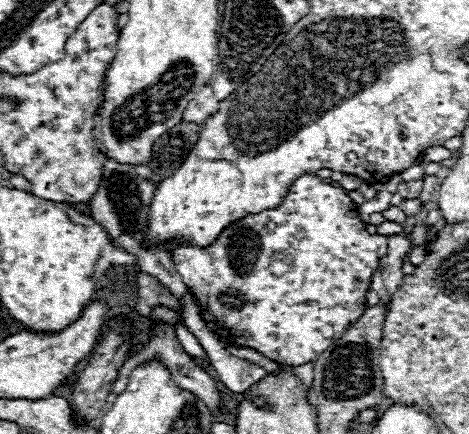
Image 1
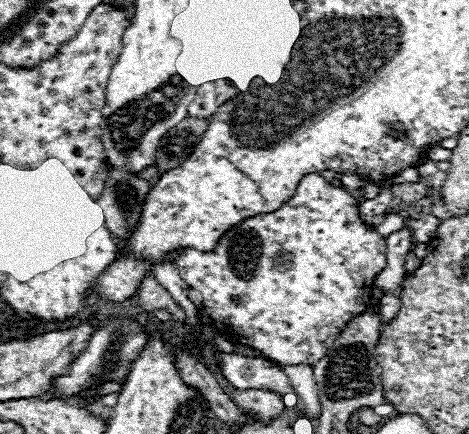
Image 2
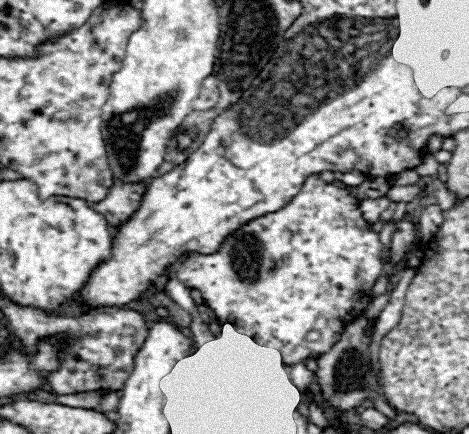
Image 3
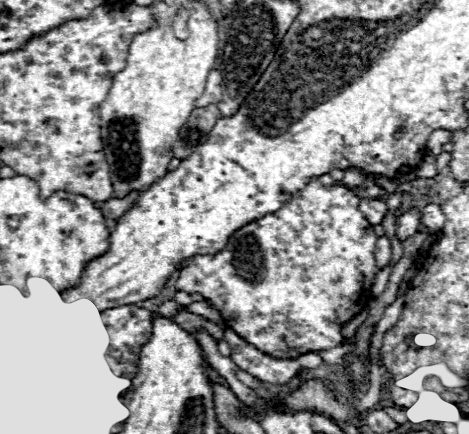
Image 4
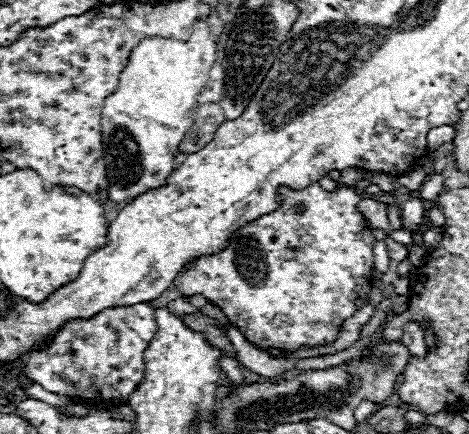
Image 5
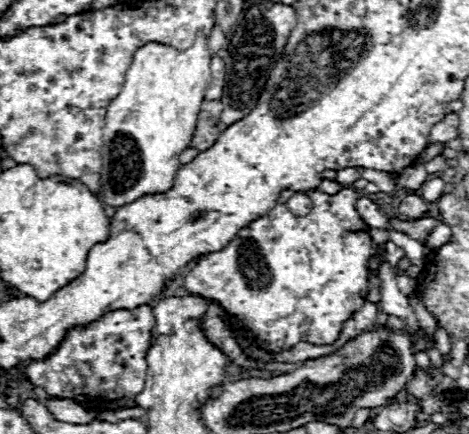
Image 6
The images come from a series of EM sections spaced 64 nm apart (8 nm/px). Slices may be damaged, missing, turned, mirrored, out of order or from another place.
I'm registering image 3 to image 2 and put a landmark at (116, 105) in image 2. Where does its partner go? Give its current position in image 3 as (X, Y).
(116, 105)

